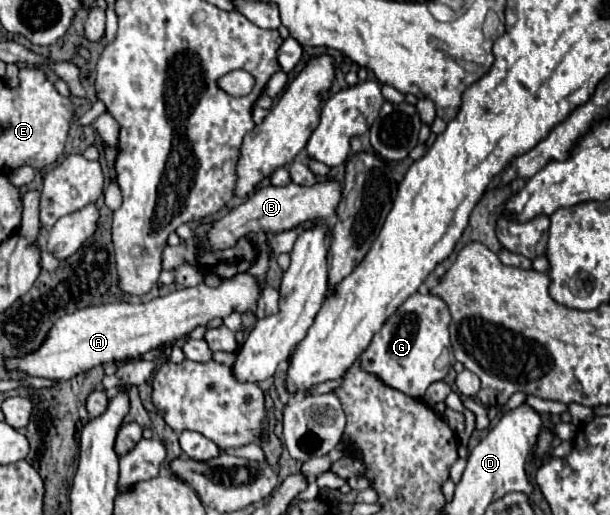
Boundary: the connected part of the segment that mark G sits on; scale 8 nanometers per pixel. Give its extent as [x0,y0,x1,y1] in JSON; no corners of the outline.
[361,293,455,399]

